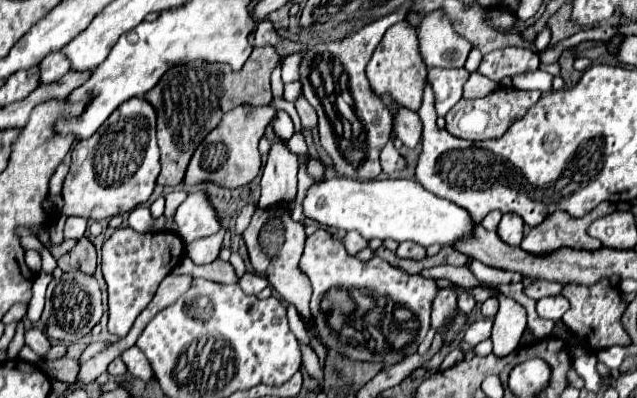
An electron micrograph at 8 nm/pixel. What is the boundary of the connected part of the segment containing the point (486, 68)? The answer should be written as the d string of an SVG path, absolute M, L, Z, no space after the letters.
M501 48L483 56L479 72L501 84L503 78L539 68L539 54L527 48Z

